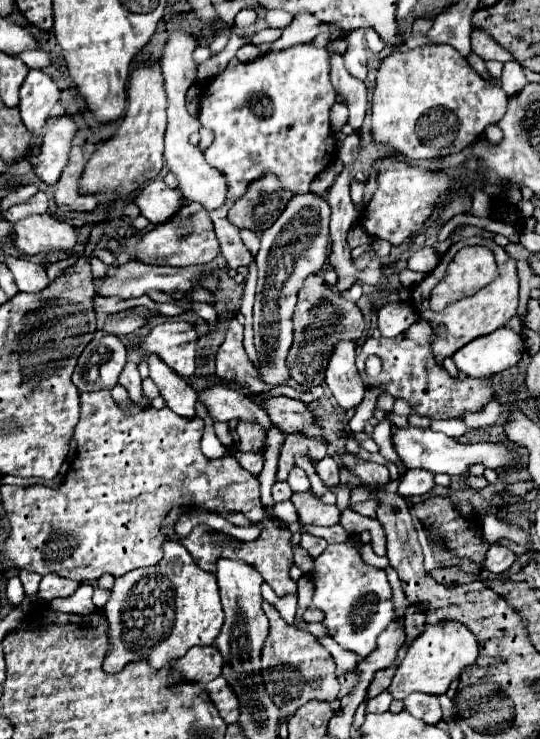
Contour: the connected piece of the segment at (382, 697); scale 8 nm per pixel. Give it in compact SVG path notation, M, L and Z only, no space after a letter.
M383 691L377 697L367 701L367 713L385 713L389 709L391 701L393 701L393 697L389 695L389 691Z

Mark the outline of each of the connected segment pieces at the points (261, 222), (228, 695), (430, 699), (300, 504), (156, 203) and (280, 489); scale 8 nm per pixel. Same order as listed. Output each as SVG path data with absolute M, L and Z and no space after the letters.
M273 173L253 181L247 193L229 209L229 221L239 229L263 233L269 229L295 193L285 191Z
M217 677L205 685L205 691L209 693L211 701L215 703L221 719L225 723L237 723L237 717L239 717L237 707L239 705L237 705L237 697L235 697L233 689L227 685L227 681L223 677Z
M413 693L405 699L405 711L409 711L413 717L425 721L425 723L439 723L441 721L441 705L439 697L425 695L425 693Z
M307 491L307 493L295 493L291 497L291 503L299 511L301 523L331 527L331 525L337 525L341 521L341 511L335 505L321 503L319 497L313 495L311 491Z
M153 179L135 197L135 203L141 209L141 215L157 225L171 219L183 207L183 195L177 189L167 187L163 179Z
M275 481L273 497L275 497L275 501L287 501L291 497L291 487L285 481Z

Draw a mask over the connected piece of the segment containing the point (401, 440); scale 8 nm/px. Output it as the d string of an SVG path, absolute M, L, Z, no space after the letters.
M403 427L395 429L391 435L393 447L403 461L407 469L427 469L431 473L447 473L447 475L465 475L469 465L481 463L491 469L509 467L513 461L519 459L519 455L513 449L507 449L497 443L459 443L445 433L437 433L433 429L421 429L421 427Z

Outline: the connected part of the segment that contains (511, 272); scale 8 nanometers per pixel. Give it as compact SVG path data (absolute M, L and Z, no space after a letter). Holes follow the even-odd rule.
M469 237L469 239L461 239L459 243L453 243L451 249L447 251L447 255L439 261L439 265L421 281L421 291L419 291L419 285L411 291L411 305L415 307L417 315L425 321L429 321L433 327L437 325L445 325L447 333L443 337L435 333L435 337L431 339L431 347L433 347L433 355L453 355L455 351L459 351L463 345L467 345L471 339L477 339L477 337L483 337L483 335L489 335L493 333L495 329L503 327L515 313L517 313L517 301L519 301L519 279L517 279L517 269L515 269L515 259L511 259L503 247L495 245L493 239L483 239L483 237ZM465 245L483 245L483 247L489 247L495 255L495 261L497 261L497 267L499 267L499 275L487 285L483 287L481 291L477 291L473 297L465 297L461 301L455 301L451 303L449 307L445 307L443 311L439 313L433 313L429 309L429 293L431 289L445 277L445 269L449 265L449 259L459 251L463 249Z

